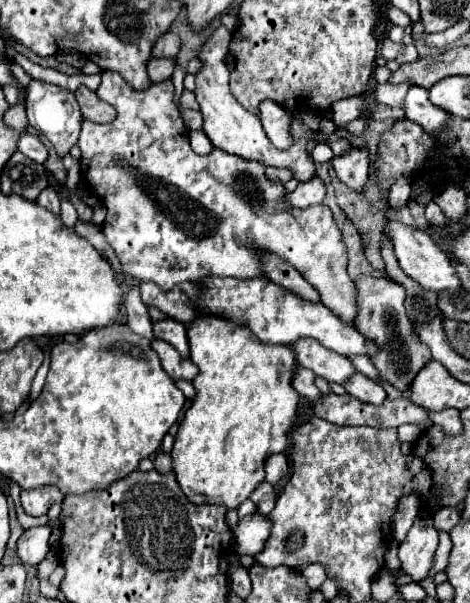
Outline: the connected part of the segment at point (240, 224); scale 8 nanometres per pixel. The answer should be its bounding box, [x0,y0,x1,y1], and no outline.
[78,72,356,322]

